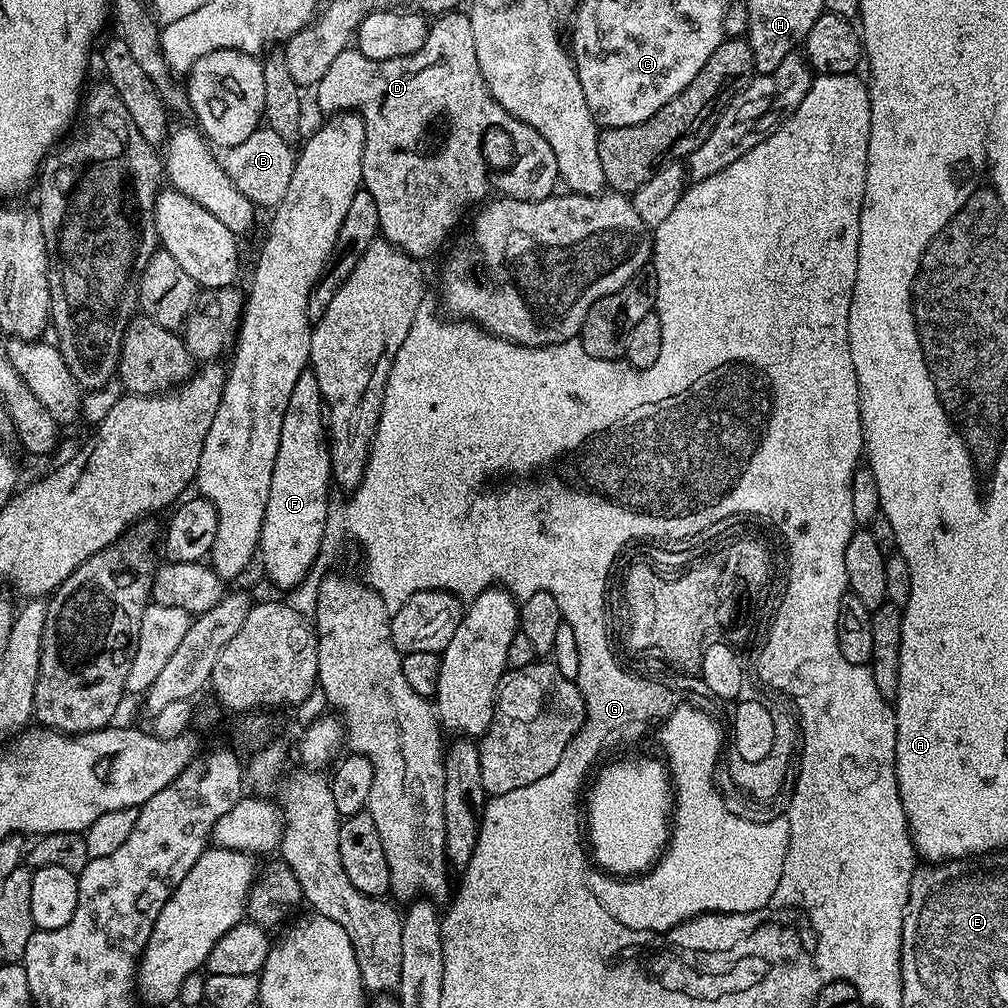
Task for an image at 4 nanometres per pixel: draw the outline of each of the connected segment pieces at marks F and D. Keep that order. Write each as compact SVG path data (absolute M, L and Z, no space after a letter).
M305 370L298 374L294 390L290 393L290 402L286 405L286 414L282 418L282 434L278 438L278 458L274 458L274 474L270 478L270 498L266 502L266 514L262 518L259 563L264 563L264 572L280 588L294 590L309 579L312 563L321 559L320 547L324 541L324 531L328 521L328 484L333 483L332 453L330 440L326 435L326 423L321 419L321 409L325 403L320 394L318 378Z
M453 10L437 15L431 21L422 50L402 58L375 60L366 58L366 54L354 46L345 48L315 84L315 92L316 104L324 114L351 110L364 119L366 146L362 158L362 188L372 195L374 202L378 202L383 239L395 248L401 248L407 256L425 258L434 255L443 246L444 239L455 230L464 211L471 204L481 203L479 200L488 192L488 164L500 172L496 184L505 197L545 200L557 191L560 171L550 142L546 142L534 126L526 126L526 122L511 116L486 86L478 66L474 30L470 30L467 11Z

